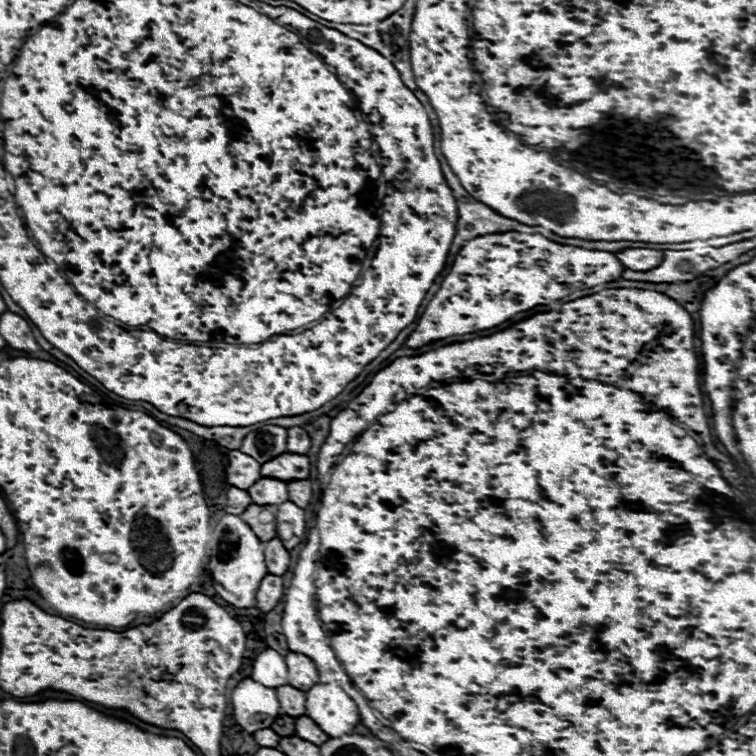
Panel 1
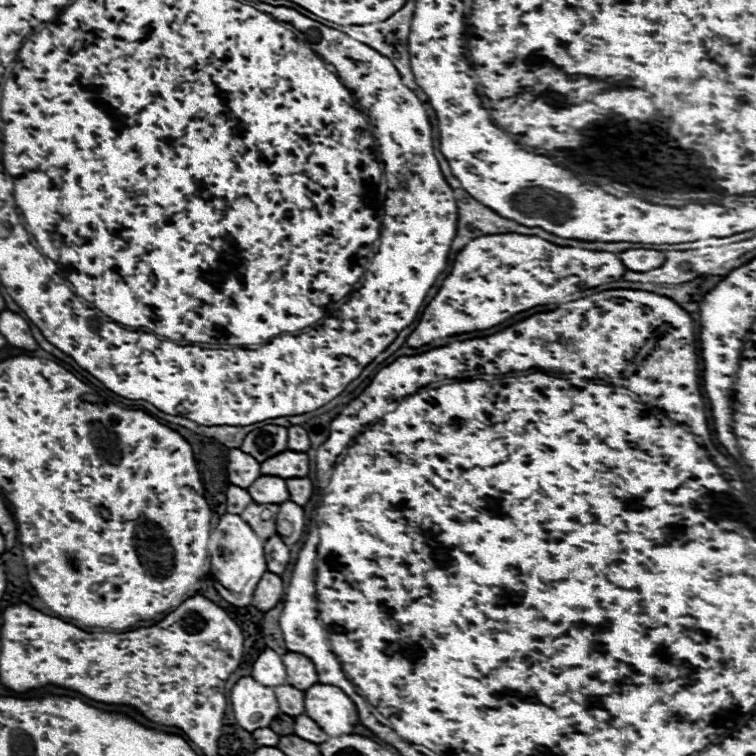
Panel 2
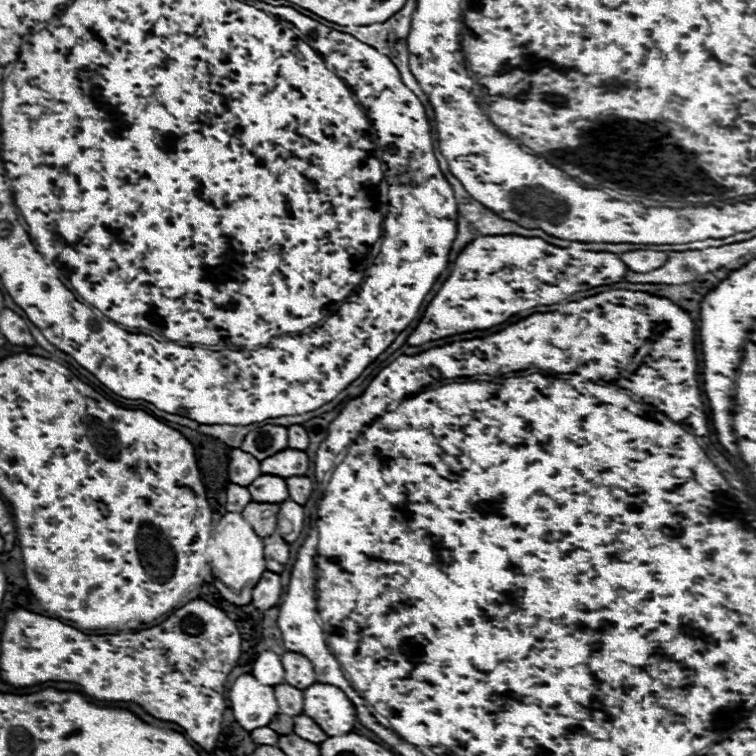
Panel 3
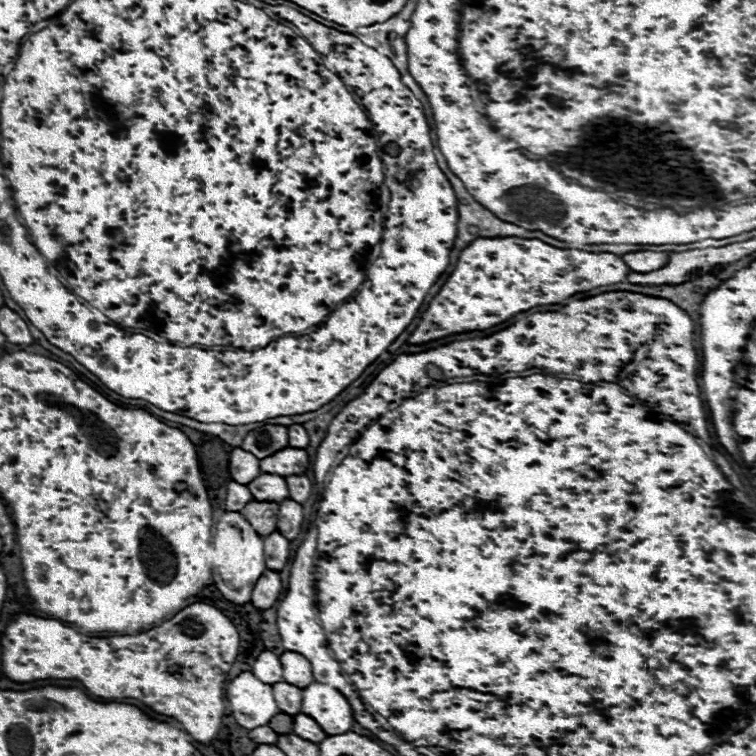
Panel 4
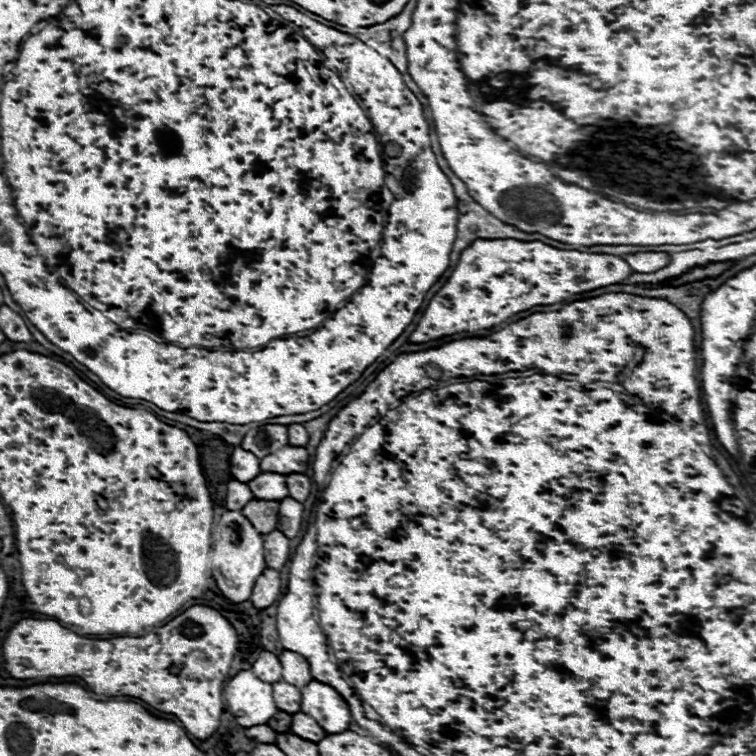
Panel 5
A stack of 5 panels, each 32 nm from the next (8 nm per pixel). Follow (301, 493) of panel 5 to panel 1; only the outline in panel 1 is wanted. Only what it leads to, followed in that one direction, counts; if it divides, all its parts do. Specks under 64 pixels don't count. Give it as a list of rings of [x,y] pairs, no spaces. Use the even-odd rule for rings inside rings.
[[[292,480],[292,482],[288,482],[288,494],[290,494],[290,502],[306,508],[310,498],[312,498],[310,480]]]

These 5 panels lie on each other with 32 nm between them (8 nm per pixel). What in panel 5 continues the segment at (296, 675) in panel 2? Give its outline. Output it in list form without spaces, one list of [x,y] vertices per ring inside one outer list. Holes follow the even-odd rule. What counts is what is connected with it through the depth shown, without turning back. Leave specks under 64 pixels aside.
[[[284,650],[278,658],[282,664],[282,680],[284,682],[294,684],[298,688],[304,688],[306,684],[310,684],[314,680],[310,674],[310,664],[300,654]]]

